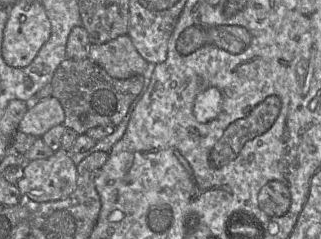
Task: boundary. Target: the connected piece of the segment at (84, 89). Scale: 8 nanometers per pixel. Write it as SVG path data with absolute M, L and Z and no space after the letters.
M66 57L56 69L50 84L52 96L60 101L64 109L64 126L80 135L97 126L118 126L127 114L130 104L142 90L144 76L139 74L118 79L90 58L73 60Z

